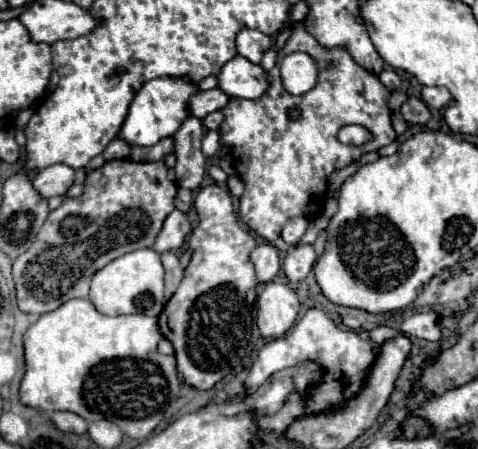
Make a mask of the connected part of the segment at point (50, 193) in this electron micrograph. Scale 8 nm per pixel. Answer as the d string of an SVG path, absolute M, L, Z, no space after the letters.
M55 163L49 165L45 169L41 169L35 179L33 179L33 187L45 197L55 197L55 195L65 195L67 189L73 185L75 179L75 171L69 165L63 163Z

